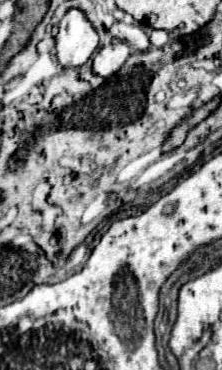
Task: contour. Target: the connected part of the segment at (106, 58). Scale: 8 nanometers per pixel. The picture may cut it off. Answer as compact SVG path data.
M110 43L98 49L98 53L92 59L92 71L100 77L112 77L130 57L130 47L126 43Z

